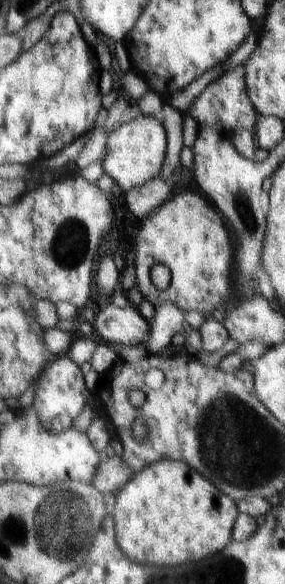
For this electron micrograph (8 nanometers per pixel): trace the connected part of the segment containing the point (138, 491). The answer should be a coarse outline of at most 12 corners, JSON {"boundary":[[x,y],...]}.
{"boundary":[[162,458],[117,491],[117,543],[143,565],[225,549],[236,502]]}

